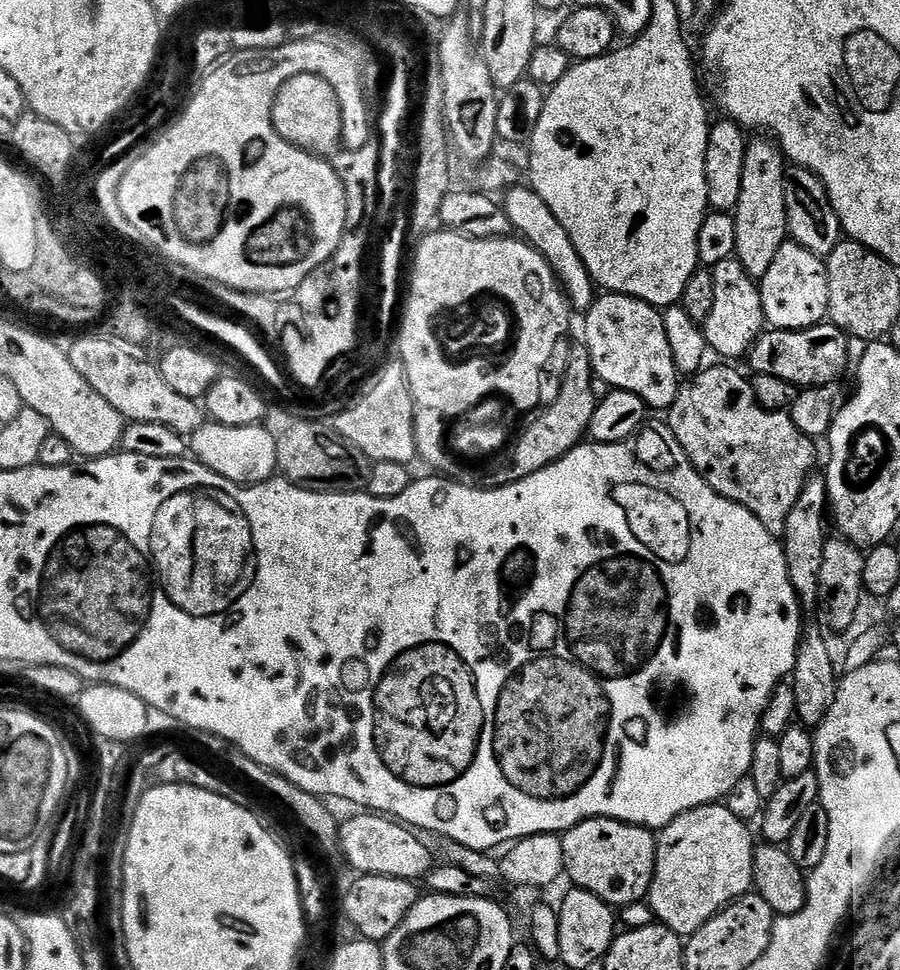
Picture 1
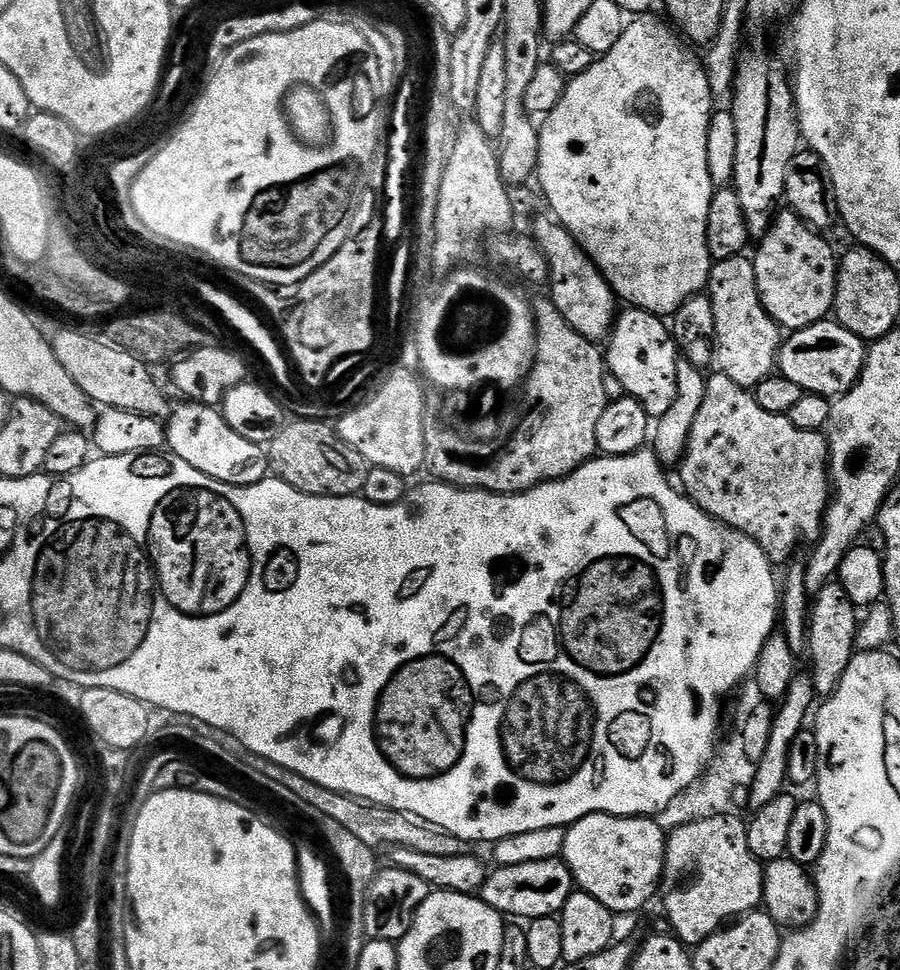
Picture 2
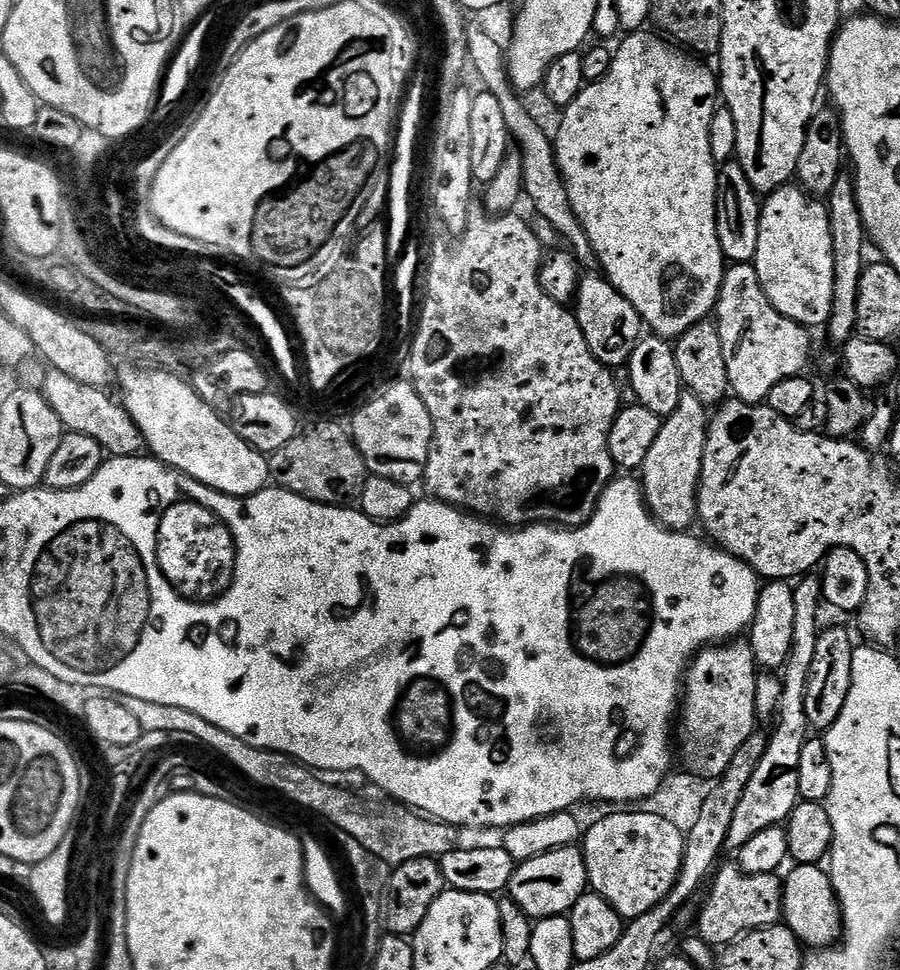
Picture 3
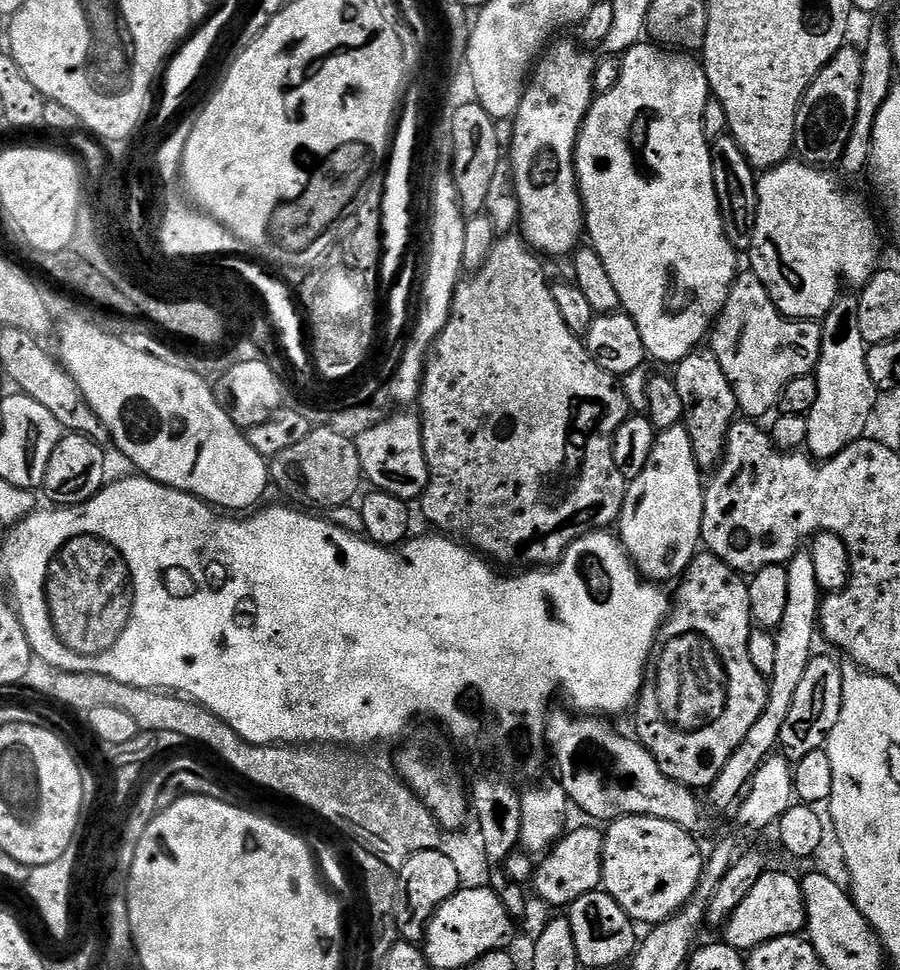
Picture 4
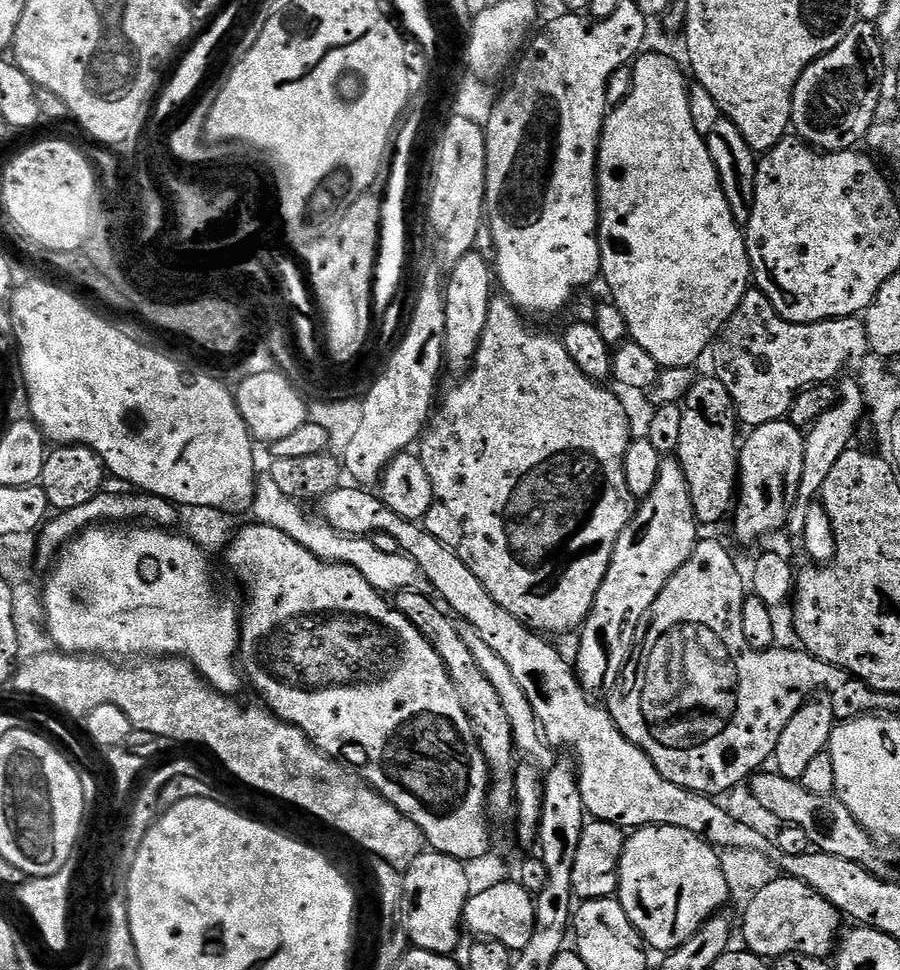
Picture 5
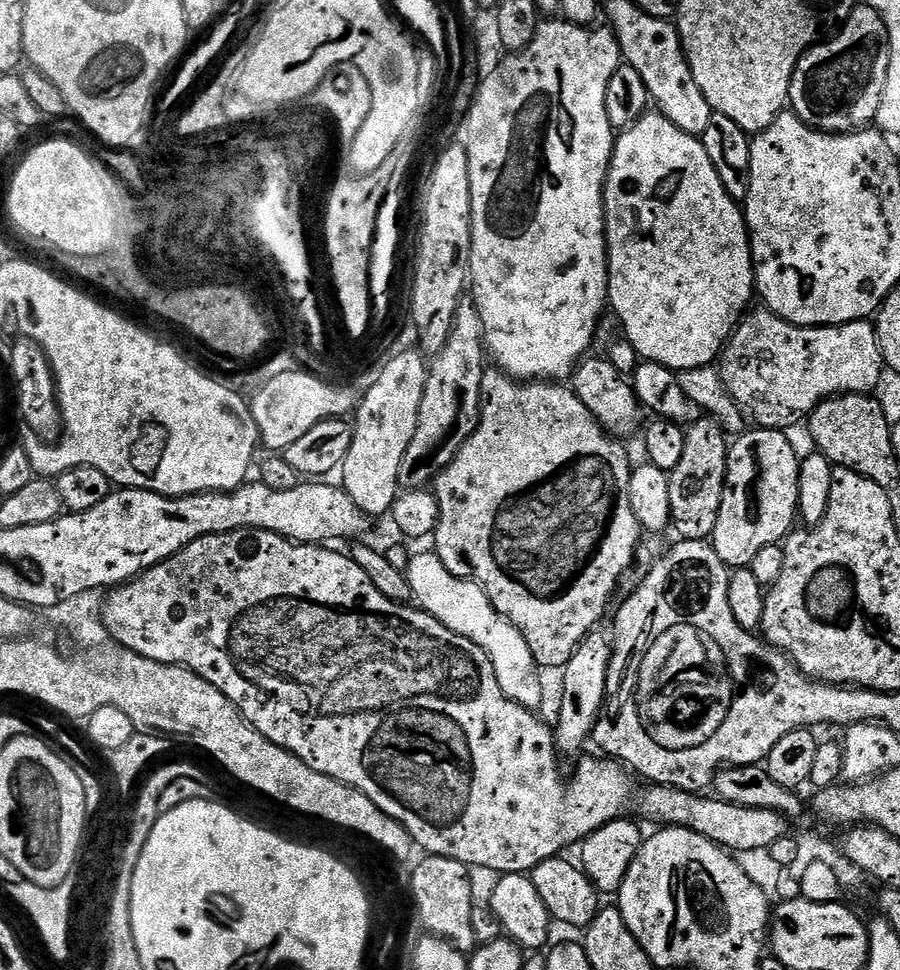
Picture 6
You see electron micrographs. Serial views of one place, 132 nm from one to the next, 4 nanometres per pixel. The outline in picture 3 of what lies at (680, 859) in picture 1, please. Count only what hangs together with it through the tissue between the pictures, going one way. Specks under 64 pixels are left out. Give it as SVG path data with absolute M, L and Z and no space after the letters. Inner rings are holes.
M721 863L711 877L712 889L700 908L700 921L695 931L705 943L711 946L729 944L738 938L742 932L753 932L755 928L768 928L771 924L779 924L782 920L784 892L779 875L767 872L766 874L746 874L740 871L735 863Z

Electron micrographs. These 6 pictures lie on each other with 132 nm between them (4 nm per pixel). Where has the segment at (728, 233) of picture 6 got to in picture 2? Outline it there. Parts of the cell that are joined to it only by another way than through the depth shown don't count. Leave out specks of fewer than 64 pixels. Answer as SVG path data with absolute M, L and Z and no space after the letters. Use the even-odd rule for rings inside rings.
M633 15L628 21L622 38L618 38L618 43L596 59L590 66L590 70L586 70L586 74L578 74L568 80L566 90L562 94L562 102L558 102L558 106L554 106L554 110L543 117L539 125L540 145L536 176L538 181L540 180L539 191L542 196L544 191L544 196L552 207L551 215L559 220L562 227L576 239L578 246L582 246L582 250L598 266L598 270L604 275L617 297L623 303L625 300L625 305L641 308L644 312L653 312L661 318L668 318L691 296L699 296L707 289L708 275L712 272L714 263L706 238L706 222L710 218L710 202L714 191L710 166L706 162L706 134L710 130L714 99L707 78L705 61L691 52L693 49L677 35L673 25L667 19L659 20L652 15Z

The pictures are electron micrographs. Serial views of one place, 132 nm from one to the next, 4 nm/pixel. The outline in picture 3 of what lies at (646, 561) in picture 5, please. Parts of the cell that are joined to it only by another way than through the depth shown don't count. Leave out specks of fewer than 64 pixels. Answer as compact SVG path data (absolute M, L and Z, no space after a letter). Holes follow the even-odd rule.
M684 391L674 414L663 417L658 438L646 454L642 491L652 517L669 530L688 530L698 520L696 491L700 485L702 454L708 437L709 409L690 391Z

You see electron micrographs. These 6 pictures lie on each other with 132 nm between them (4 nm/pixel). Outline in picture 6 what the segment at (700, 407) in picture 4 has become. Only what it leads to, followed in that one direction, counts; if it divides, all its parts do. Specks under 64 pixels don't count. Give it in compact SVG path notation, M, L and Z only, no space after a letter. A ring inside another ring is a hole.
M697 418L693 420L691 424L687 425L684 437L686 438L686 450L682 450L682 459L678 462L678 466L674 466L674 470L668 478L670 482L670 514L672 515L670 528L671 531L676 531L677 533L675 535L682 540L708 540L714 534L714 526L718 526L718 510L722 510L722 490L724 489L726 474L728 473L730 440L715 418Z

